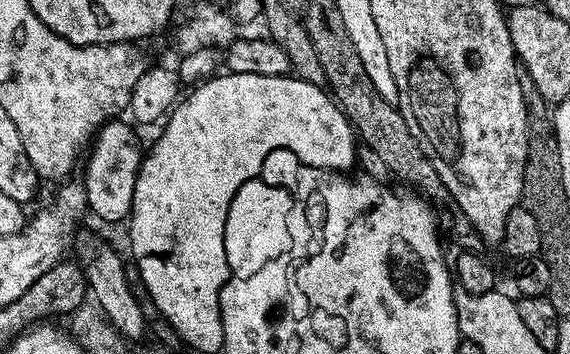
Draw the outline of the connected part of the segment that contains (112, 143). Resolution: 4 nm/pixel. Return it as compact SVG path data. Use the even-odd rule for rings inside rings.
M113 118L97 129L88 150L90 156L86 170L82 175L89 213L110 224L123 223L131 215L137 171L144 153L138 146L135 127L129 121L122 121L123 119Z

